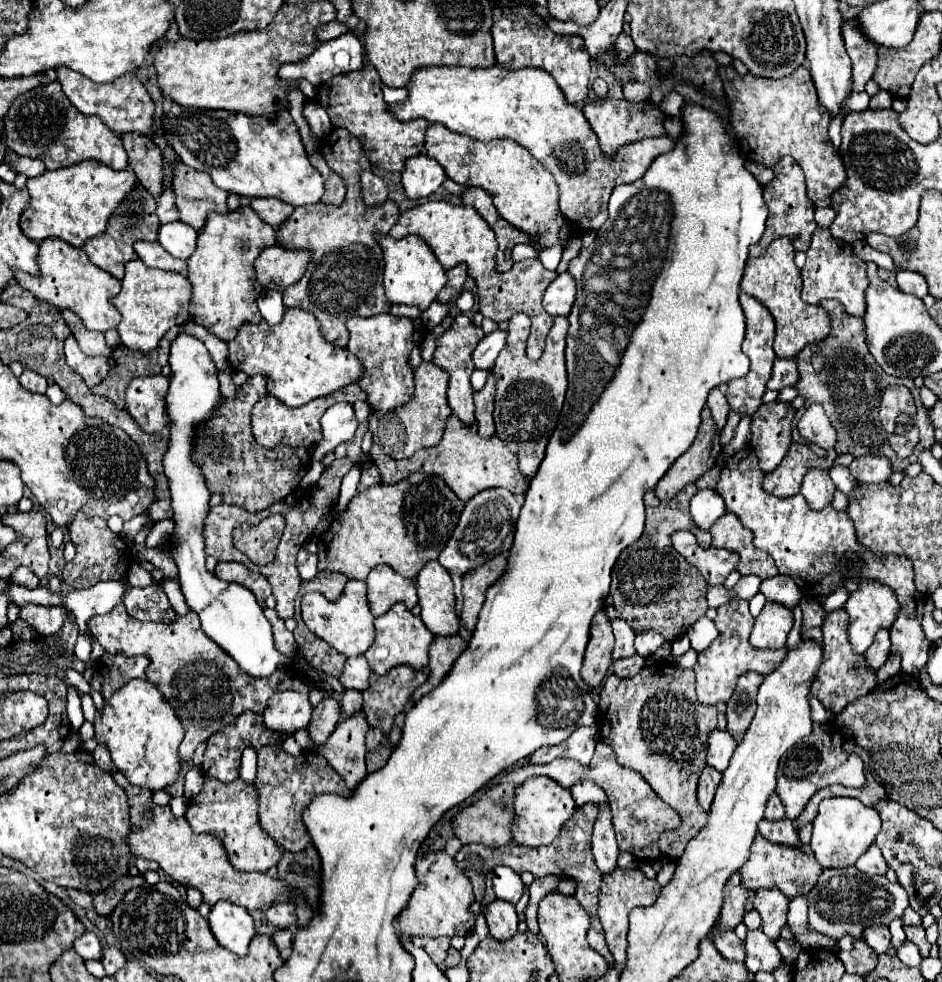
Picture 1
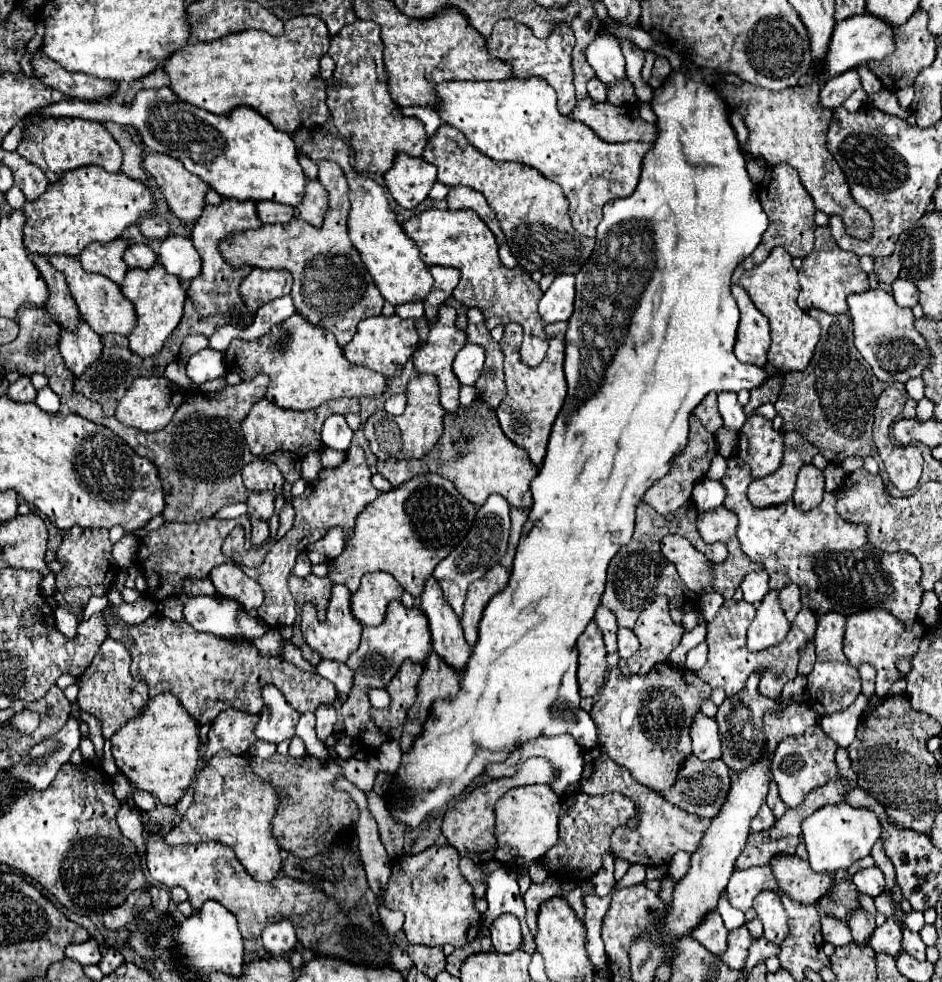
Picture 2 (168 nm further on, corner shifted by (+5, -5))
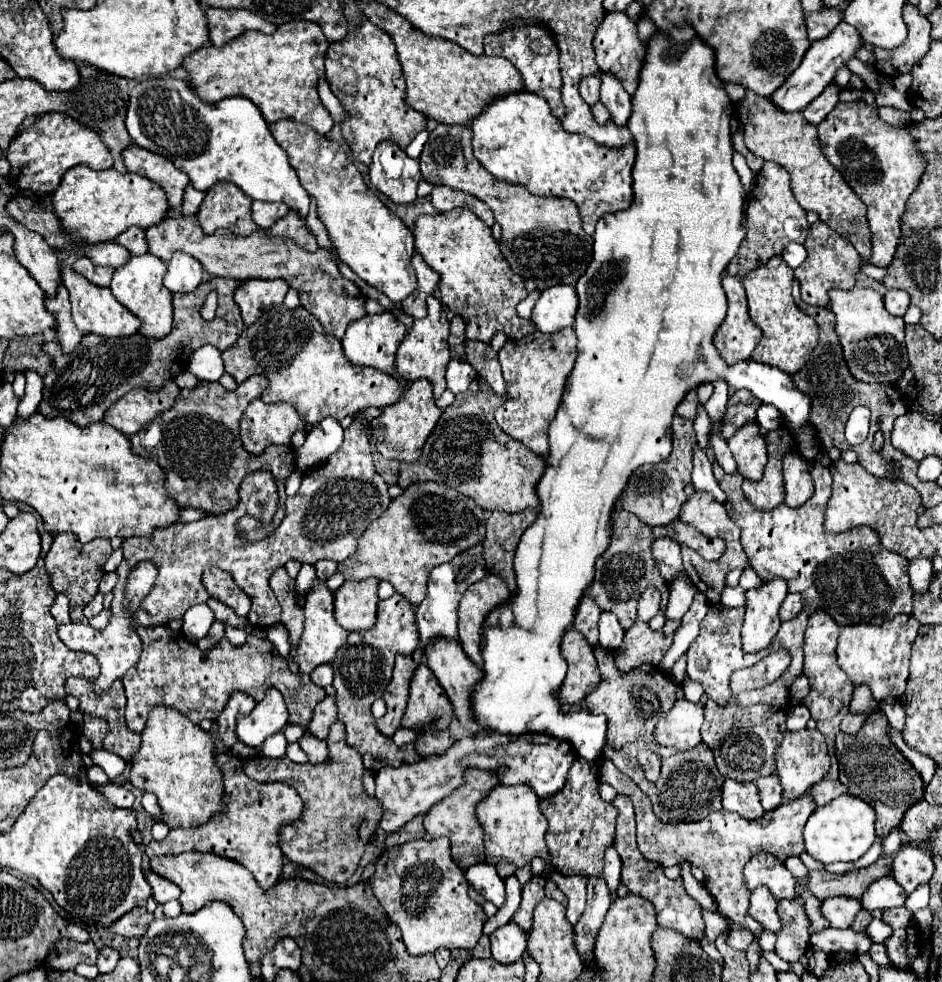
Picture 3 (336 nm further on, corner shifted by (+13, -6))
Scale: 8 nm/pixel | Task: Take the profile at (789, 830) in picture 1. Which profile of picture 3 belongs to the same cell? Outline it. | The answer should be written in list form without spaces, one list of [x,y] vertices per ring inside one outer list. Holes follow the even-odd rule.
[[[724,780],[722,806],[724,806],[724,810],[736,812],[746,820],[758,820],[764,814],[764,808],[758,798],[756,782]]]

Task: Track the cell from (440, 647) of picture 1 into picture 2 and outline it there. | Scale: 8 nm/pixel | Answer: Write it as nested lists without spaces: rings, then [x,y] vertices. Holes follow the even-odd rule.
[[[430,653],[426,659],[426,669],[418,683],[418,699],[414,707],[408,711],[408,719],[426,721],[430,715],[430,707],[438,699],[452,699],[460,689],[460,675],[450,669],[450,665],[442,663],[438,655]]]

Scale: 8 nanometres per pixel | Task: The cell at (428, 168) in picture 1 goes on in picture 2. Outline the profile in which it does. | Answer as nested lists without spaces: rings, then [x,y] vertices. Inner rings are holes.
[[[398,153],[392,169],[384,173],[384,183],[400,207],[414,209],[436,183],[436,167],[422,157]]]

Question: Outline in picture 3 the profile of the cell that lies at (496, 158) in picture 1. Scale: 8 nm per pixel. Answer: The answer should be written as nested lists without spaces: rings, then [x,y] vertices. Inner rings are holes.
[[[438,124],[420,154],[420,170],[426,182],[444,184],[454,190],[468,192],[486,202],[502,226],[500,252],[510,268],[534,280],[538,290],[554,284],[576,284],[592,260],[592,236],[582,230],[582,220],[574,202],[566,198],[534,196],[522,184],[506,184],[496,180],[478,164],[472,154],[470,130],[458,124]]]

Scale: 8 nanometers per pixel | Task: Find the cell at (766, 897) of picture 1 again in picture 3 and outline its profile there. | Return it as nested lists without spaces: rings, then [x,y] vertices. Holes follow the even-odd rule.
[[[764,886],[756,888],[750,896],[750,916],[754,920],[758,920],[766,930],[778,934],[778,930],[782,928],[780,916],[776,912],[776,898],[770,894],[770,890],[766,890]]]

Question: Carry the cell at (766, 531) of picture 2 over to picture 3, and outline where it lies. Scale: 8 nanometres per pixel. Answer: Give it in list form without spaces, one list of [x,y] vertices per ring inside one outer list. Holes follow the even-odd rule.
[[[820,462],[810,464],[810,474],[814,480],[814,496],[800,508],[788,508],[786,504],[780,504],[774,510],[754,510],[750,502],[744,498],[740,484],[744,478],[740,472],[734,474],[724,474],[720,480],[720,488],[726,492],[726,510],[728,516],[740,526],[742,534],[742,546],[748,556],[750,566],[756,570],[762,582],[770,582],[774,578],[782,578],[788,584],[788,592],[800,592],[802,600],[812,606],[812,608],[822,608],[826,614],[830,614],[840,626],[850,626],[850,624],[882,624],[886,620],[892,620],[896,614],[912,614],[912,590],[910,590],[910,580],[908,580],[908,560],[884,550],[872,528],[868,526],[858,526],[850,528],[846,532],[826,532],[824,528],[824,510],[826,510],[826,500],[832,494],[832,476],[826,466]]]

